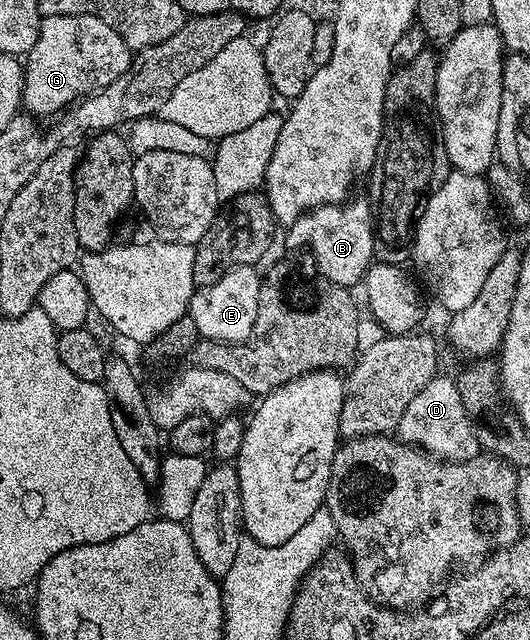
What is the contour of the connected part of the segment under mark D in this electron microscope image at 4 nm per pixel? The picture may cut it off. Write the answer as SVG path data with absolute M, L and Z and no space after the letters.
M451 376L432 377L430 383L426 383L426 387L422 387L422 391L418 391L418 395L414 395L414 399L406 406L394 433L405 445L414 445L442 461L469 461L482 453L476 429L472 426L472 420L462 403L462 395L458 395L458 387Z

